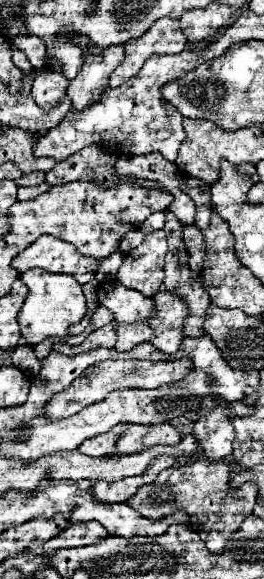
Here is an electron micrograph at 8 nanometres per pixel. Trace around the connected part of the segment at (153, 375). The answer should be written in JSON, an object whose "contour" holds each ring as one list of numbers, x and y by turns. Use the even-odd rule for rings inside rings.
{"contour":[[179,358,179,360,167,360,167,362,151,362,151,360,103,360,89,370,83,372,65,392,59,392,51,398,49,404,45,404,45,414,49,420,59,420,77,414,81,408,101,402,109,392,113,390,125,390,125,388,159,388,163,384,171,384,177,380,183,380,193,368,191,358]]}

